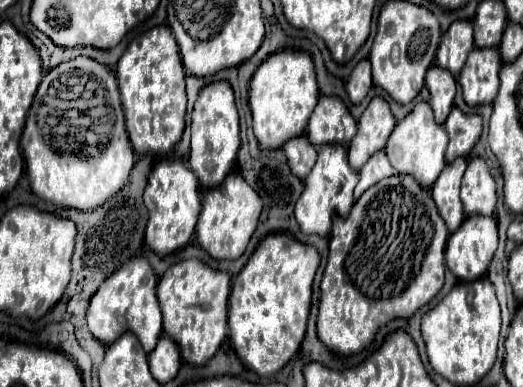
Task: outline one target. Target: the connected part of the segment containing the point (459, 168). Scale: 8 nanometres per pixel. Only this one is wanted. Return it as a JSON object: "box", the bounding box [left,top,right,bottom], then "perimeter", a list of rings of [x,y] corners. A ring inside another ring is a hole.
{"box":[431,157,467,233],"perimeter":[[[459,157],[455,163],[449,163],[431,189],[437,209],[439,209],[441,217],[445,219],[451,233],[455,233],[465,219],[463,205],[459,199],[459,187],[461,187],[465,167],[467,167],[467,159],[463,159],[463,157]]]}

